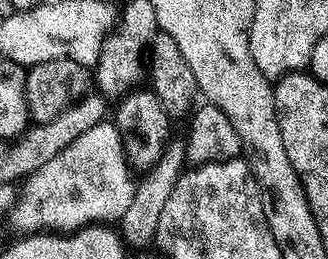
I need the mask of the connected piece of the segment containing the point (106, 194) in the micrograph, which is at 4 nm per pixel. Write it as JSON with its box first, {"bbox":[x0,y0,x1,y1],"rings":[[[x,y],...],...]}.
{"bbox":[17,119,137,231],"rings":[[[105,119],[97,127],[89,127],[58,155],[53,155],[45,167],[24,182],[17,205],[19,225],[23,231],[74,231],[85,225],[111,223],[121,219],[137,184],[132,166],[127,162],[119,128]]]}

